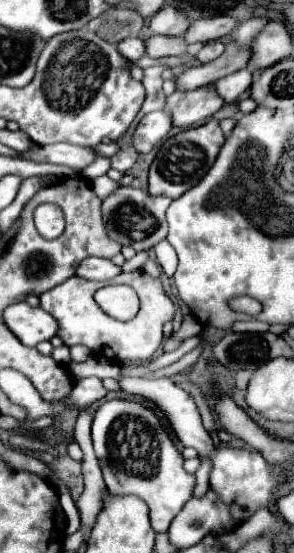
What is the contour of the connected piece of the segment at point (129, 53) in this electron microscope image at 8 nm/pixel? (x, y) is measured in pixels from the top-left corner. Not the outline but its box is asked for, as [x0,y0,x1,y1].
[117,38,145,62]

